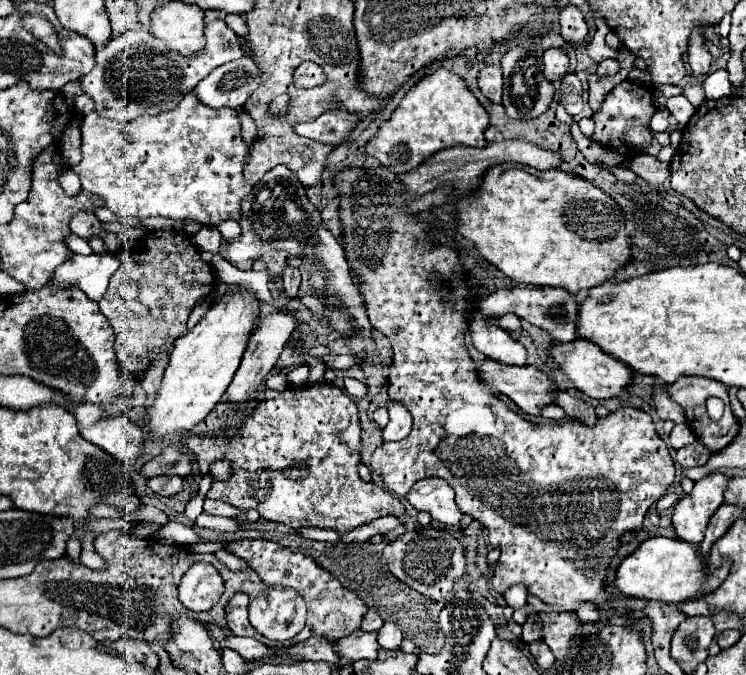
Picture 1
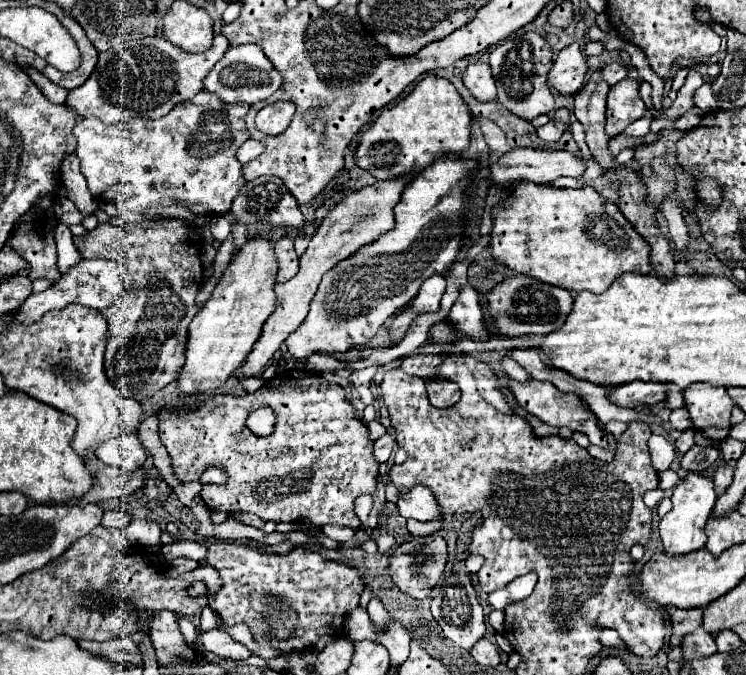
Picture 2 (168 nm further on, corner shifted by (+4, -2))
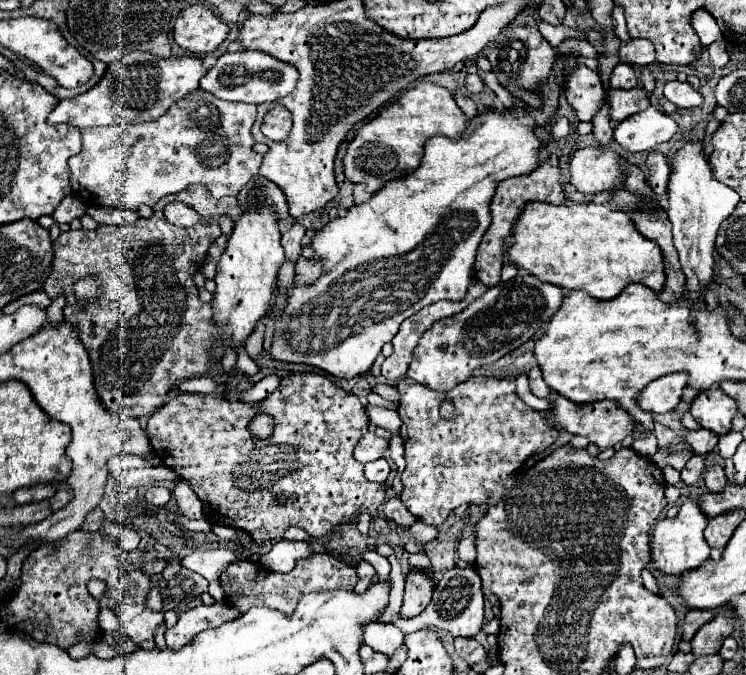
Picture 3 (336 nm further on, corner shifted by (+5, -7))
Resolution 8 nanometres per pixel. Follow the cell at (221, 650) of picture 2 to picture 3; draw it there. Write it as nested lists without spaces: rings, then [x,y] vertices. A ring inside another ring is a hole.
[[[227,602],[213,604],[213,606],[195,606],[179,616],[179,622],[173,628],[167,628],[165,640],[169,650],[181,650],[185,644],[193,642],[201,630],[221,626],[238,618],[241,613],[229,606]]]

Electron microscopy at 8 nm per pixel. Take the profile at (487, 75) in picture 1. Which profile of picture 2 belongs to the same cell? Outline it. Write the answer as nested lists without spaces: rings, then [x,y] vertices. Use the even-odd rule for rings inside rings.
[[[470,63],[462,75],[464,85],[478,101],[494,101],[496,99],[496,85],[492,79],[492,71],[488,63]]]

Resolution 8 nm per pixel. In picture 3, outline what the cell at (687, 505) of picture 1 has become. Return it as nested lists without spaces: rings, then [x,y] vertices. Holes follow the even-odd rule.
[[[687,498],[681,504],[679,514],[675,518],[665,518],[657,522],[653,530],[653,542],[651,542],[651,556],[655,560],[655,566],[661,572],[671,576],[679,576],[685,570],[693,570],[701,566],[709,558],[709,544],[705,542],[705,536],[703,536],[707,522],[709,518],[703,514],[697,498]]]

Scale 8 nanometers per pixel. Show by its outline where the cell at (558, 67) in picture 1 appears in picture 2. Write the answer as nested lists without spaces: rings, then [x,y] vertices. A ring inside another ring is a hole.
[[[583,20],[576,24],[576,38],[572,45],[564,47],[548,73],[548,81],[562,93],[562,95],[576,95],[582,85],[586,83],[588,73],[588,59],[582,55],[580,40],[585,35],[585,23]]]

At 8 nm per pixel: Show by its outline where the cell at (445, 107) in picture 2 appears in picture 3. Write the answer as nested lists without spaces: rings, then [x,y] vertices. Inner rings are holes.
[[[417,82],[415,88],[407,90],[391,106],[379,110],[379,114],[375,114],[369,122],[365,122],[357,130],[357,134],[351,140],[351,144],[347,148],[347,154],[343,158],[345,178],[349,182],[361,182],[361,184],[365,184],[369,192],[377,192],[389,180],[395,180],[395,178],[405,176],[405,174],[411,174],[413,170],[419,168],[419,162],[423,158],[423,146],[425,146],[425,142],[429,138],[433,138],[433,136],[445,136],[445,138],[457,140],[457,138],[461,138],[461,134],[465,132],[465,128],[467,128],[467,118],[461,112],[461,108],[457,106],[457,102],[455,102],[455,98],[453,98],[453,94],[449,90],[445,90],[443,86],[431,84],[431,82]]]

